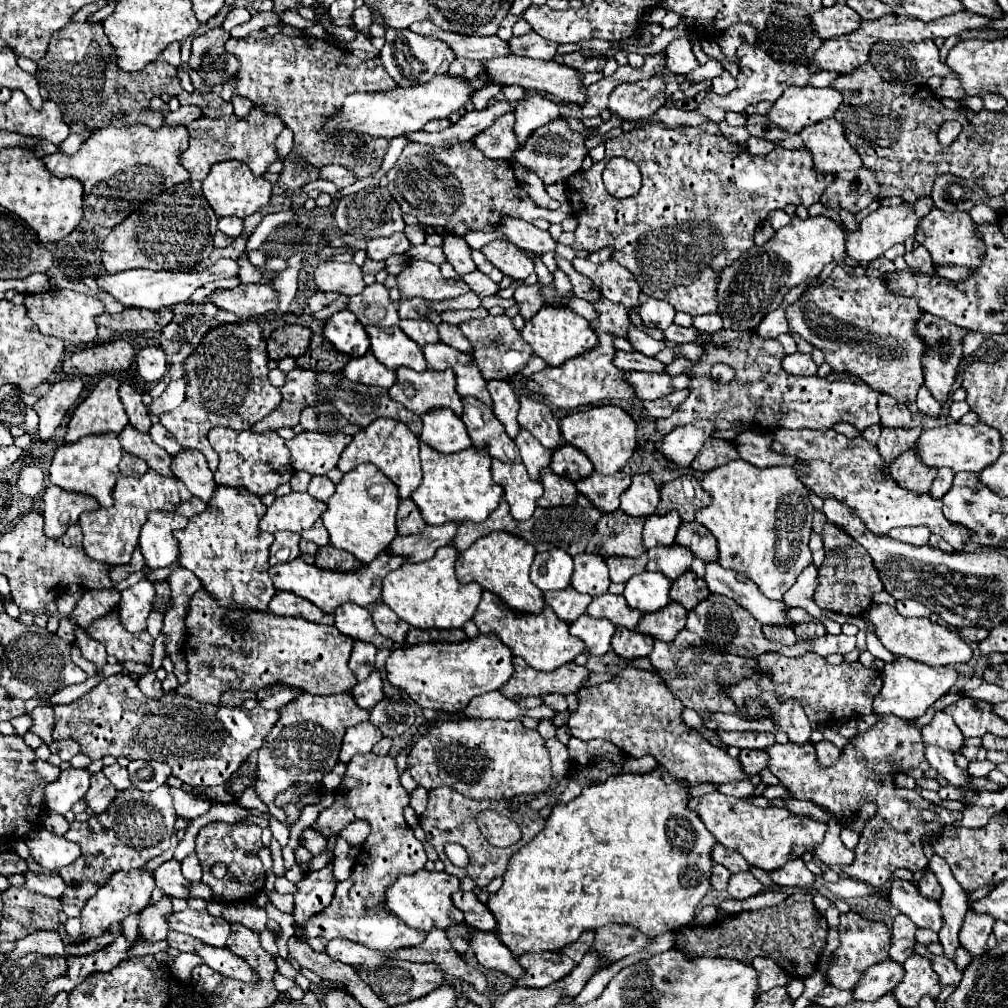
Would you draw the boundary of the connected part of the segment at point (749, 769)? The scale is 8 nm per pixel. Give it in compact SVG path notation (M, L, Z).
M749 749L749 751L741 751L737 757L741 769L751 777L761 773L767 767L767 755L765 751L757 751L757 749Z

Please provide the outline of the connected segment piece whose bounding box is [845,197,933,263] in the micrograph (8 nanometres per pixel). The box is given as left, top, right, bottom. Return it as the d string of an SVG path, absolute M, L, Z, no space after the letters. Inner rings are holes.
M929 197L919 199L911 205L899 205L899 207L879 207L877 211L869 213L855 231L847 233L847 241L845 241L845 253L855 259L855 261L863 261L869 263L877 257L881 257L889 247L903 243L907 237L915 235L917 229L917 221L921 219L921 215L927 215L929 209L933 209L933 203Z

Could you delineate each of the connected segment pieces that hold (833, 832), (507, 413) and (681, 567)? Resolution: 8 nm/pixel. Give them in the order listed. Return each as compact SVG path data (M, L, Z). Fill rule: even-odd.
M833 817L831 819L831 825L827 829L827 835L823 839L823 843L819 843L819 845L813 847L813 855L821 863L825 863L829 867L841 867L841 865L847 865L847 863L851 863L855 859L855 853L851 849L847 849L841 843L841 839L839 839L839 833L843 831L843 827L845 827L845 823L837 821Z
M493 379L487 383L489 387L489 393L491 393L491 399L493 399L493 413L495 417L503 423L507 435L511 439L517 437L519 433L519 423L517 423L517 411L519 411L519 399L515 397L511 385L507 381L501 381L501 379Z
M677 543L673 547L657 547L657 549L653 547L647 553L649 553L647 571L661 571L669 581L675 581L685 571L689 571L693 563L689 551L685 551L685 547L677 547Z

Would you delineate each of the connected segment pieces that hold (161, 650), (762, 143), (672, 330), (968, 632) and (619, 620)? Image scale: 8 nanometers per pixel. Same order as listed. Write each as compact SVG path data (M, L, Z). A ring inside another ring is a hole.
M161 633L155 639L153 649L153 661L150 664L150 669L152 671L157 671L159 668L161 668L162 660L164 657L167 656L167 654L165 653L165 641L166 637Z
M749 137L745 149L747 149L751 155L765 155L765 153L771 153L771 151L775 149L775 145L769 143L769 141L765 141L765 139L753 139L753 137Z
M671 325L669 329L663 331L663 339L671 341L671 343L695 343L697 335L699 335L697 329L693 329L693 327L685 329L685 327L679 327L679 325Z
M959 627L957 631L959 631L961 639L965 639L967 643L979 643L987 637L987 629L983 629L983 627Z
M605 593L597 599L593 599L587 607L587 615L593 619L607 619L617 627L625 627L629 631L637 629L637 623L641 619L641 613L629 611L625 607L625 599L621 595Z

